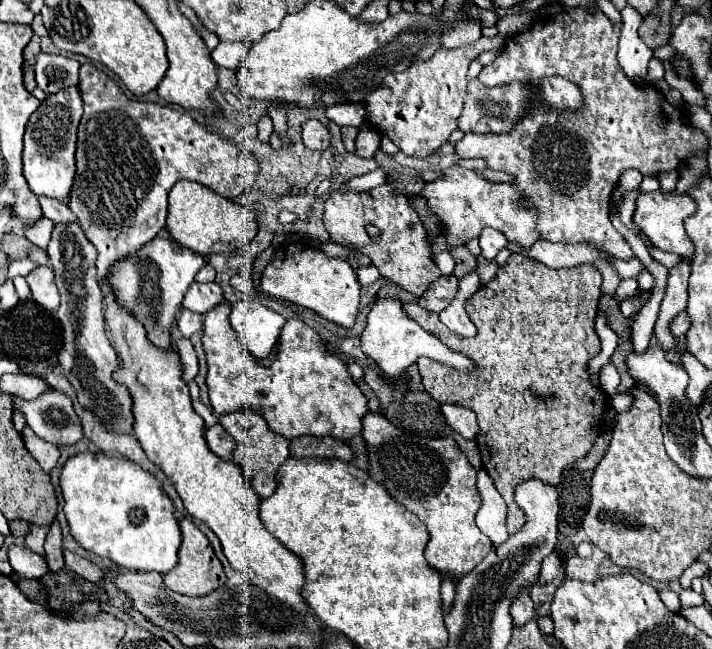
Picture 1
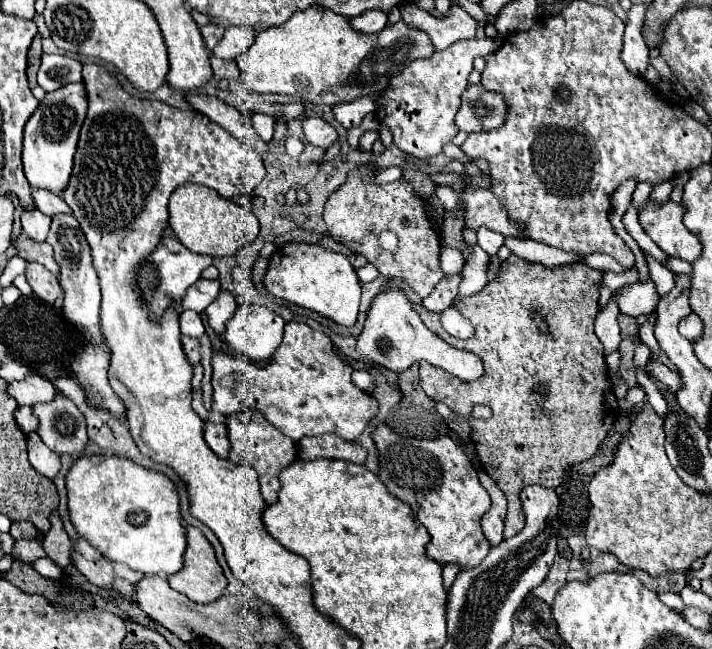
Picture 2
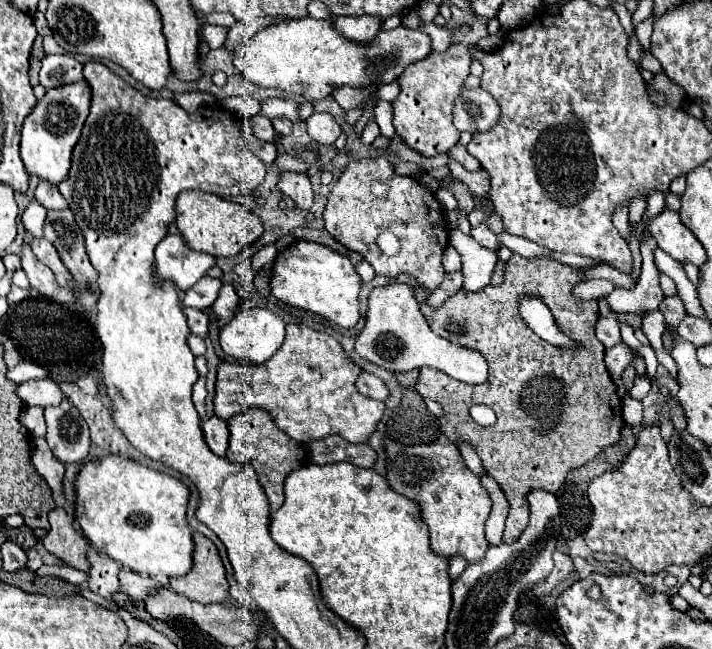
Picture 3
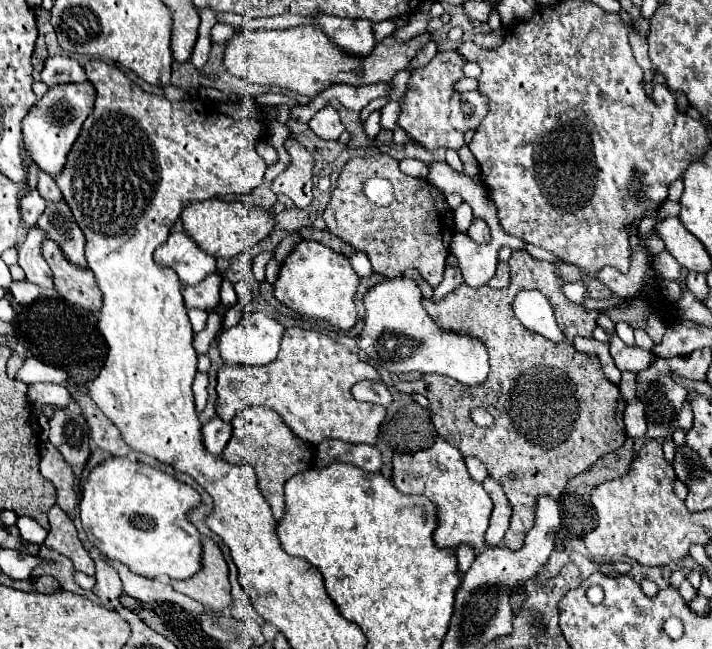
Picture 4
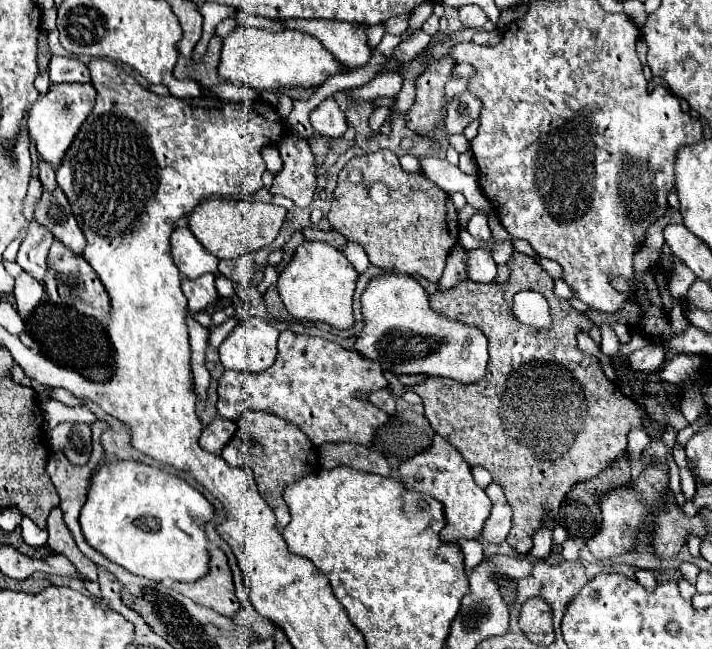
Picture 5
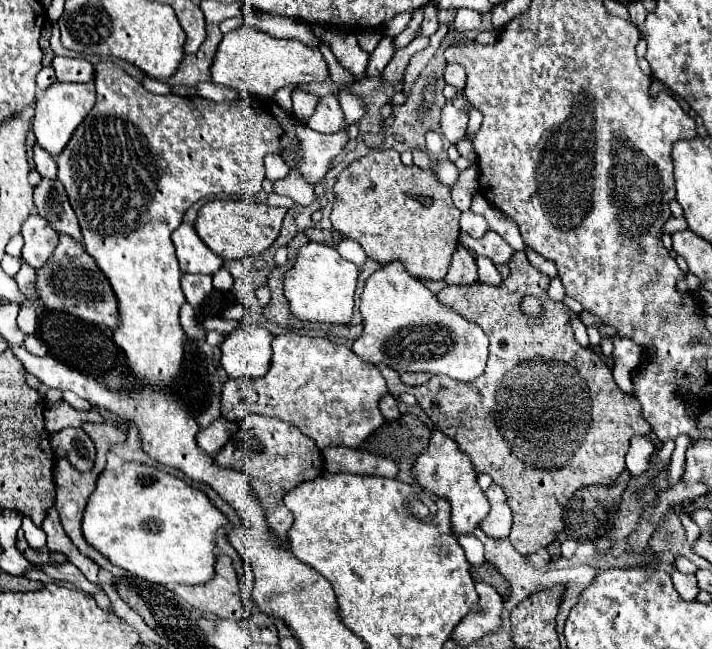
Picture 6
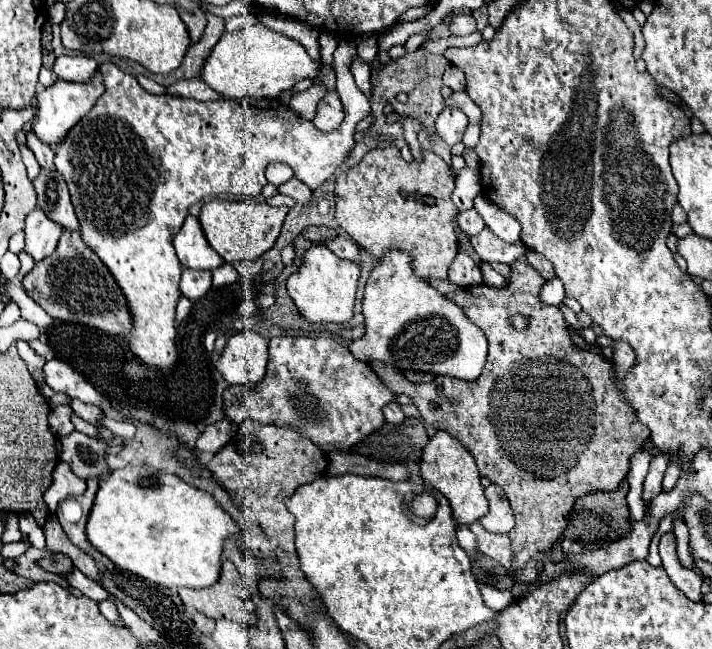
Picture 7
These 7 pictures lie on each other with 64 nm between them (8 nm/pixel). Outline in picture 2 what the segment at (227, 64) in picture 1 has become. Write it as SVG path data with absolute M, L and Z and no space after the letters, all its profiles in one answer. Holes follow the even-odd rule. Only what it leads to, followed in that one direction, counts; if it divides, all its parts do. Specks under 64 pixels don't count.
M230 26L224 32L224 38L220 40L220 44L212 50L218 58L222 60L236 60L254 40L254 30L250 28L242 28L242 26Z

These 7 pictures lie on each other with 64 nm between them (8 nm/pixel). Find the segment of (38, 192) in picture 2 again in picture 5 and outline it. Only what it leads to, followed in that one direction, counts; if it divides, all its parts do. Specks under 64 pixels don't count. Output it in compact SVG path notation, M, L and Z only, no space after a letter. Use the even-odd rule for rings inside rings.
M38 160L38 168L40 168L42 188L44 190L54 190L56 188L56 168L52 168L52 164L46 164L44 160Z

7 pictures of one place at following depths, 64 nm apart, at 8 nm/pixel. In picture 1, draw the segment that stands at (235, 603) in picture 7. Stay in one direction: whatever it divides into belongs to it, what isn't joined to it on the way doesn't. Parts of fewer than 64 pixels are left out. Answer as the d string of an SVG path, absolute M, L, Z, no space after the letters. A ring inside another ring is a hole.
M184 518L180 520L180 528L182 528L182 546L180 546L180 562L178 566L164 574L164 582L168 584L168 588L172 588L178 594L186 594L186 596L206 596L210 592L214 592L216 588L222 588L226 582L226 574L224 568L220 564L220 560L216 558L208 538L198 530L198 526Z

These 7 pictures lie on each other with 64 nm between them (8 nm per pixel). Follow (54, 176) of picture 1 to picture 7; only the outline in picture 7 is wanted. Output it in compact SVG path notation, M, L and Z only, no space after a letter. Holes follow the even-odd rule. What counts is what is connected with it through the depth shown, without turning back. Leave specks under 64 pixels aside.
M100 70L94 72L94 76L88 82L66 82L66 80L56 80L52 86L48 86L42 94L38 94L38 114L36 114L36 124L34 124L34 132L36 136L40 136L40 140L44 140L46 144L50 144L52 148L64 140L64 136L68 134L68 130L82 118L86 116L92 106L96 104L96 100L104 94L104 82L102 82L102 74Z

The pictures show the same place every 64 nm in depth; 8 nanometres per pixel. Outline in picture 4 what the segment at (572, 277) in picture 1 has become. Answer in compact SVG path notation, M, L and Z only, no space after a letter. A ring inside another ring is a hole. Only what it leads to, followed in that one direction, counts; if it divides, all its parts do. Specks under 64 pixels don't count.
M514 250L510 258L510 286L502 290L494 290L490 286L478 286L472 288L468 284L460 284L454 292L444 296L442 300L424 300L424 308L432 318L448 330L462 330L468 334L478 336L484 340L488 354L490 354L490 374L488 378L478 384L478 386L464 386L452 378L440 376L440 374L424 374L416 382L402 382L396 376L392 376L392 382L398 392L418 392L428 398L430 402L430 418L436 428L436 432L456 446L464 458L474 456L478 458L490 476L504 488L504 494L508 496L512 504L512 520L510 528L504 536L504 544L510 550L520 550L524 546L526 534L534 526L534 516L536 516L536 500L540 494L550 496L558 500L562 494L562 488L570 478L576 474L586 472L596 464L598 458L602 458L608 452L618 450L624 440L626 440L626 426L624 426L624 410L626 410L626 400L622 398L620 390L616 384L608 382L606 376L602 374L600 362L596 356L582 354L574 350L574 338L578 334L588 334L592 336L592 330L596 326L598 312L584 310L580 304L570 302L562 292L562 280L554 272L552 262L542 262L534 260L528 252L524 250ZM520 290L540 290L550 306L554 308L556 322L564 334L564 342L552 342L536 332L530 332L520 324L520 320L512 312L512 300ZM474 408L484 408L494 416L494 424L488 428L476 426L474 420L470 418L470 412Z

